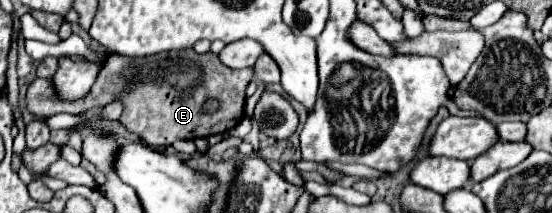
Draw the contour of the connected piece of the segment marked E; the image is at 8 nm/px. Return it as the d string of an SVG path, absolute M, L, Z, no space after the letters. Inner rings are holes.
M194 48L138 58L110 54L90 94L86 94L82 100L64 102L60 96L56 96L52 80L36 78L28 88L26 106L34 116L48 118L60 112L84 114L92 108L122 102L124 110L118 122L130 132L138 134L148 146L164 148L172 146L176 140L196 140L230 132L244 118L244 92L252 78L252 68L230 70L218 60L216 54L198 54ZM206 100L218 100L218 112L204 112Z

